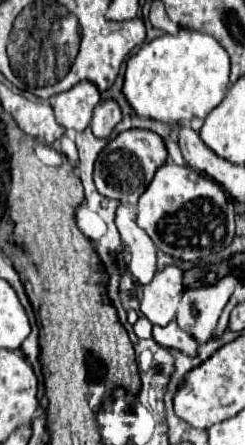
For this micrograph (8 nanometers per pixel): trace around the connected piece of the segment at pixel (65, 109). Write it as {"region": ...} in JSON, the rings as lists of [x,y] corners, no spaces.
{"region":[[[79,82],[71,90],[61,92],[53,100],[55,120],[75,132],[83,132],[91,122],[93,108],[101,102],[101,94],[91,82]]]}

